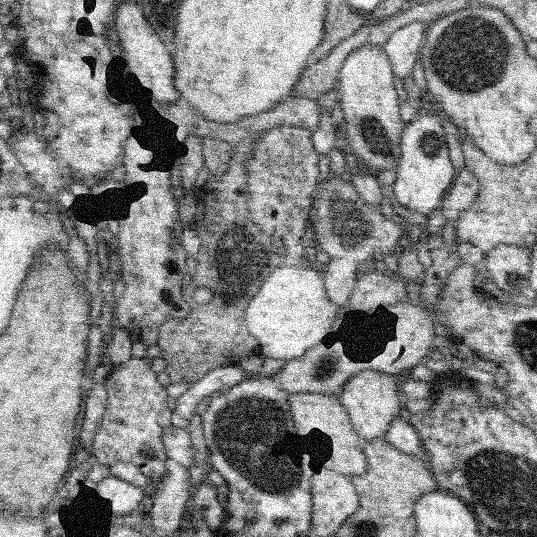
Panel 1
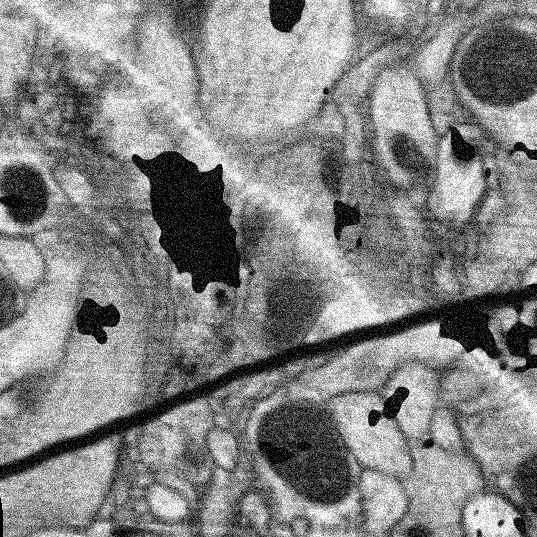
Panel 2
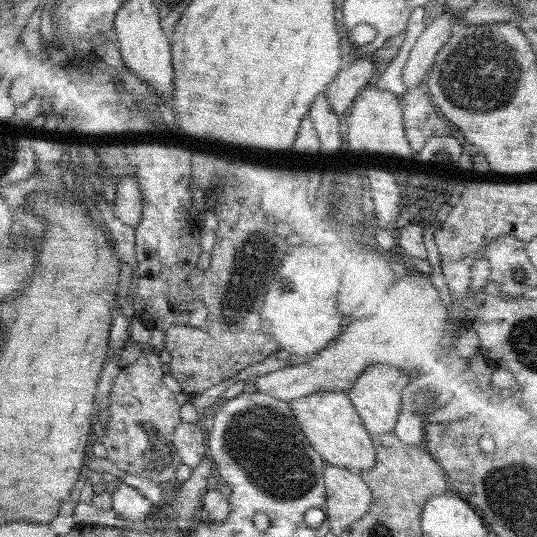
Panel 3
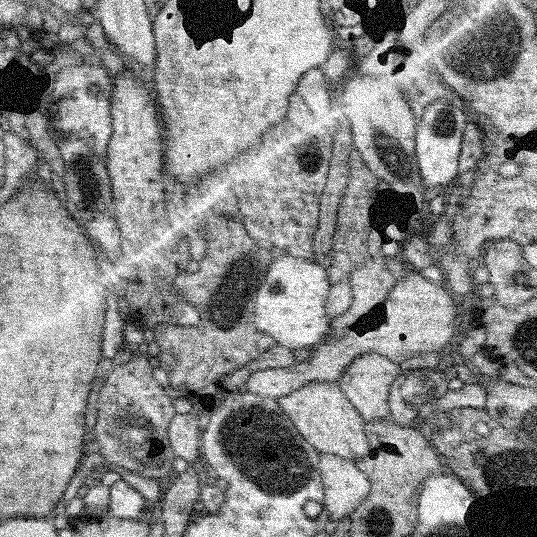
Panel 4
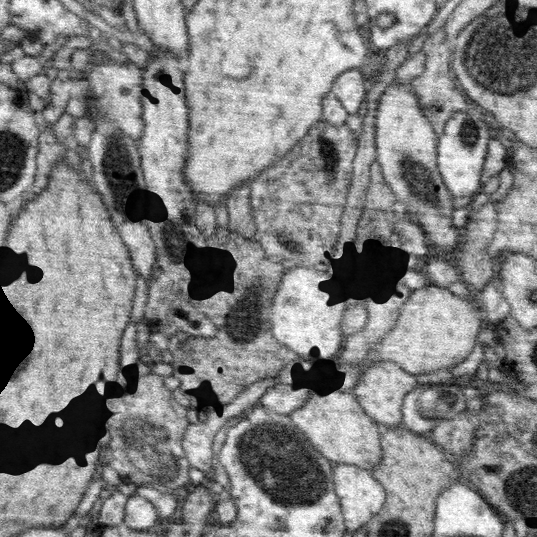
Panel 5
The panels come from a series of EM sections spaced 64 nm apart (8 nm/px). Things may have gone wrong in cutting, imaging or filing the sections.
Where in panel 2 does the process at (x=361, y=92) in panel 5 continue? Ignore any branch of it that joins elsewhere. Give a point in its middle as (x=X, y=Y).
(x=357, y=127)

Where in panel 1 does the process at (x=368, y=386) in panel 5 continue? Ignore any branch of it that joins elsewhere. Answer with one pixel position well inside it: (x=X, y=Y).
(x=371, y=398)

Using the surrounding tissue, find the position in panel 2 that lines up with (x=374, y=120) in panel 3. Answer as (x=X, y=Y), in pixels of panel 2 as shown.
(x=398, y=103)

